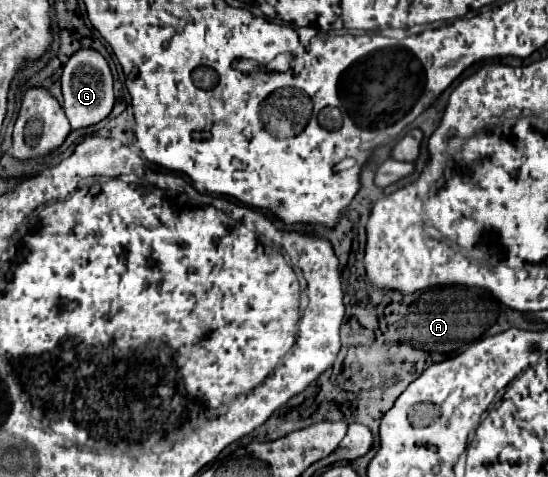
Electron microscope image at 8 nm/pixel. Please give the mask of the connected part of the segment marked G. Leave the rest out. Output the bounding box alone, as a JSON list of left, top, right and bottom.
[62,48,116,130]

